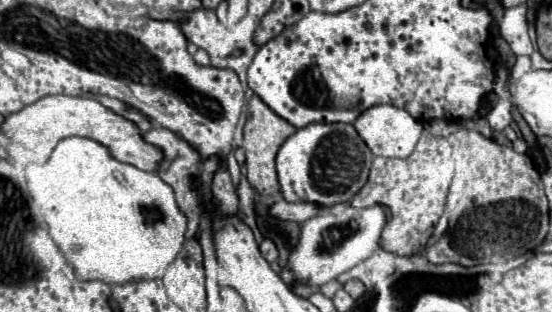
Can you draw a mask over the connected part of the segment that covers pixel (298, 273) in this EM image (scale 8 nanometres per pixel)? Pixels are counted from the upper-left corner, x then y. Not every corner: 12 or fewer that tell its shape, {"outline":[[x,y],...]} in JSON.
{"outline":[[386,205],[302,225],[282,269],[324,285],[380,247]]}

